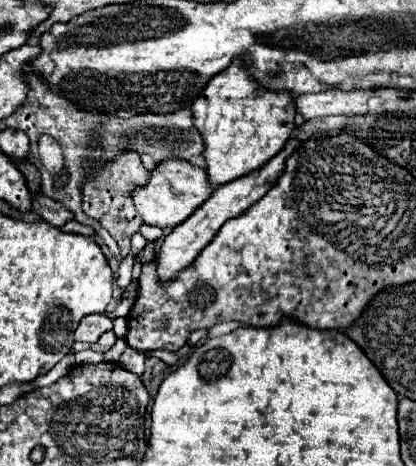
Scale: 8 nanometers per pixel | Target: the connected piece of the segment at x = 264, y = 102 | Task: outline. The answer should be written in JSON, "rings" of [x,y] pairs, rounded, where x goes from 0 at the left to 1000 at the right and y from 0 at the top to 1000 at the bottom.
{"rings":[[[565,124],[546,150],[536,150],[526,163],[498,180],[478,215],[464,223],[464,266],[488,292],[488,339],[498,348],[498,378],[507,391],[507,403],[526,403],[546,391],[560,391],[579,378],[594,378],[599,369],[623,365],[637,356],[700,296],[700,283],[709,275],[709,219],[695,197],[651,197],[647,206],[632,206],[632,185],[603,167],[596,150],[584,150],[584,129]]]}

